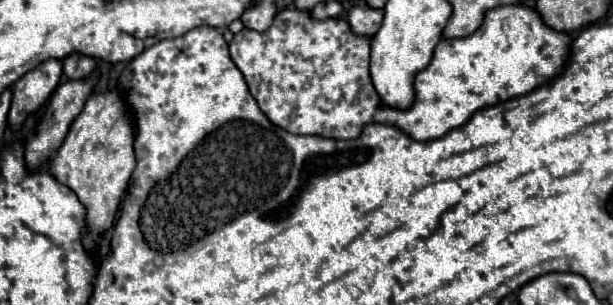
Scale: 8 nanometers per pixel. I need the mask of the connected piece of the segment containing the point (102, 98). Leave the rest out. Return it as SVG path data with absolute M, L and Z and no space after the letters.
M118 90L108 94L92 94L82 112L72 122L68 136L56 156L50 160L50 174L66 184L86 208L82 246L92 250L102 234L112 228L118 212L120 198L126 190L130 174L136 166L134 160L134 126Z

